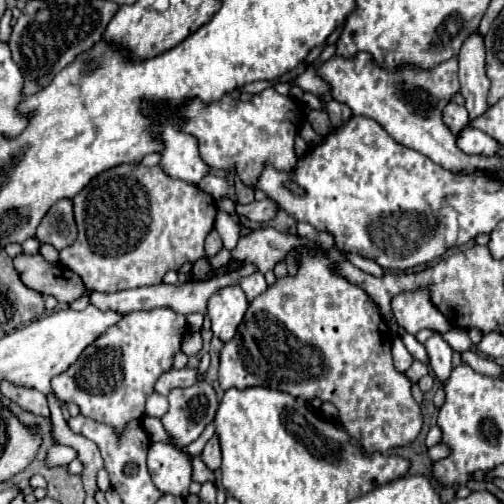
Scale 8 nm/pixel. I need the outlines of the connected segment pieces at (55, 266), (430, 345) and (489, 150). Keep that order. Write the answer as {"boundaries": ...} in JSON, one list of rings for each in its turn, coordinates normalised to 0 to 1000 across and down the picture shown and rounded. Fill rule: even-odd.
{"boundaries":[[[[42,502],[26,514],[42,558],[81,585],[105,585],[117,601],[145,601],[177,581],[165,554],[117,522],[97,522],[81,502]]],[[[859,665],[855,673],[847,673],[843,688],[847,688],[847,700],[851,700],[851,724],[863,740],[863,748],[875,760],[883,760],[895,748],[895,736],[899,736],[899,724],[895,724],[899,692],[871,665]]],[[[923,252],[907,276],[907,292],[927,304],[927,308],[958,308],[958,312],[978,312],[986,300],[998,292],[990,280],[982,280],[974,268],[950,260],[950,256],[931,256]]]]}

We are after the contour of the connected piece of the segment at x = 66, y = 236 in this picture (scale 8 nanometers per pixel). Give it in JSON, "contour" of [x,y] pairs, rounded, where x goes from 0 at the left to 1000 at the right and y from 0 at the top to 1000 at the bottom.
{"contour":[[[137,395],[113,399],[73,450],[73,474],[101,482],[113,498],[141,486],[153,474],[153,450],[145,438],[145,407]]]}

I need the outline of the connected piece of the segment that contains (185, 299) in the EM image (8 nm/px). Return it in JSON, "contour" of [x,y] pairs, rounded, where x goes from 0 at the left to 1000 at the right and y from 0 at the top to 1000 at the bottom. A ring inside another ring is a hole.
{"contour":[[[482,526],[474,538],[458,538],[458,542],[446,542],[446,546],[435,546],[435,550],[423,550],[423,554],[411,554],[411,558],[379,558],[379,562],[359,562],[359,565],[304,565],[304,569],[272,569],[272,573],[252,573],[252,577],[228,577],[228,581],[200,581],[200,577],[188,577],[181,581],[177,589],[177,601],[188,605],[192,613],[200,617],[232,617],[232,621],[256,621],[256,617],[272,617],[272,613],[308,613],[308,609],[323,609],[323,605],[335,605],[339,613],[351,613],[351,621],[403,621],[407,609],[411,609],[411,593],[435,577],[438,569],[446,565],[462,565],[470,562],[478,550],[494,546],[494,542],[506,542],[510,534],[502,534],[502,526]]]}

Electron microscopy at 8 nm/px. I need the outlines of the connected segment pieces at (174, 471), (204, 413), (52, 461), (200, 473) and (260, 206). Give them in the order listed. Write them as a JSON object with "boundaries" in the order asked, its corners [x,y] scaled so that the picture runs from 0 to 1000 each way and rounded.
{"boundaries":[[[[304,879],[292,903],[292,927],[308,966],[319,978],[355,986],[375,982],[379,962],[379,911],[331,879]]],[[[411,756],[335,780],[335,815],[319,827],[327,855],[351,883],[375,883],[423,835],[431,788]]],[[[109,879],[109,883],[93,895],[93,903],[89,903],[89,923],[93,923],[93,927],[129,927],[129,923],[137,923],[149,907],[153,907],[153,899],[149,899],[141,887]]],[[[387,907],[381,913],[381,931],[381,954],[403,960],[419,952],[423,958],[429,958],[425,937],[407,927],[407,919],[399,915],[399,907]]],[[[522,395],[522,399],[502,399],[502,403],[470,403],[466,411],[466,423],[474,431],[490,431],[494,438],[510,438],[510,442],[530,442],[546,431],[546,419],[550,419],[550,407],[542,407],[542,399],[534,395]]]]}

